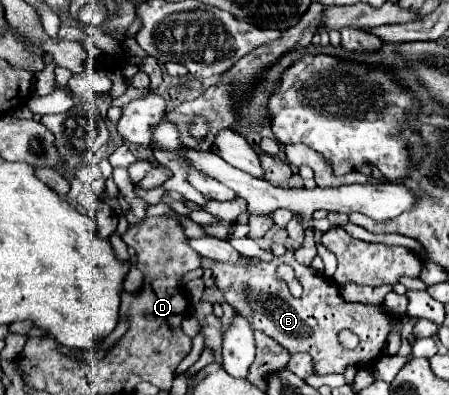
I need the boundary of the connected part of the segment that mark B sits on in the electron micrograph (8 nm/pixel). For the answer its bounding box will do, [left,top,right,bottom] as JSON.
[212,250,394,374]

